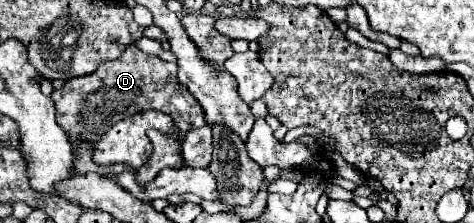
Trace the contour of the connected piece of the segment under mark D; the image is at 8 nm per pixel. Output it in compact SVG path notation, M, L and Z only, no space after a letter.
M129 45L119 59L99 65L99 69L91 75L73 77L61 89L53 91L51 99L55 101L57 121L71 137L85 137L89 143L99 141L99 137L111 125L115 125L115 121L147 109L171 115L173 123L183 133L203 127L205 119L201 105L195 101L195 97L191 97L191 93L187 93L183 85L179 85L175 75L175 63L167 63L157 55L147 55L135 45Z

